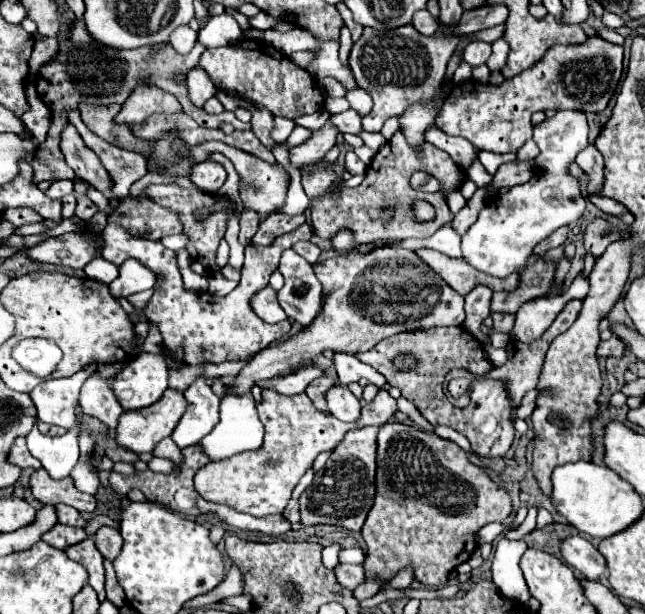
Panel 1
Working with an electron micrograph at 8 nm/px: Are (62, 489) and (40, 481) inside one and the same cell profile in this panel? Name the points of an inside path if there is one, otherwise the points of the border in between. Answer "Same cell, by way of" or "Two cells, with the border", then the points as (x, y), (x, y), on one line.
Same cell, by way of (51, 485)

